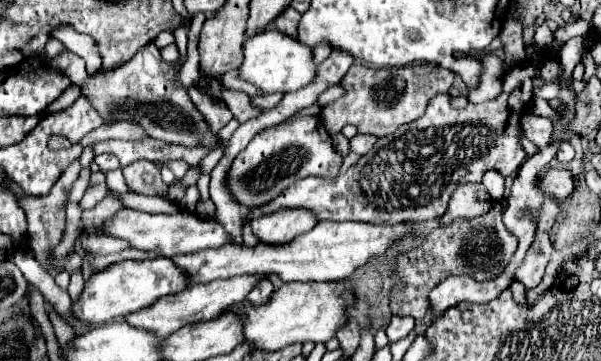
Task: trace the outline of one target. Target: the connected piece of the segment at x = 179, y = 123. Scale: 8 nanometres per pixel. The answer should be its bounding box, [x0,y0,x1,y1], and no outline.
[50,42,218,146]

